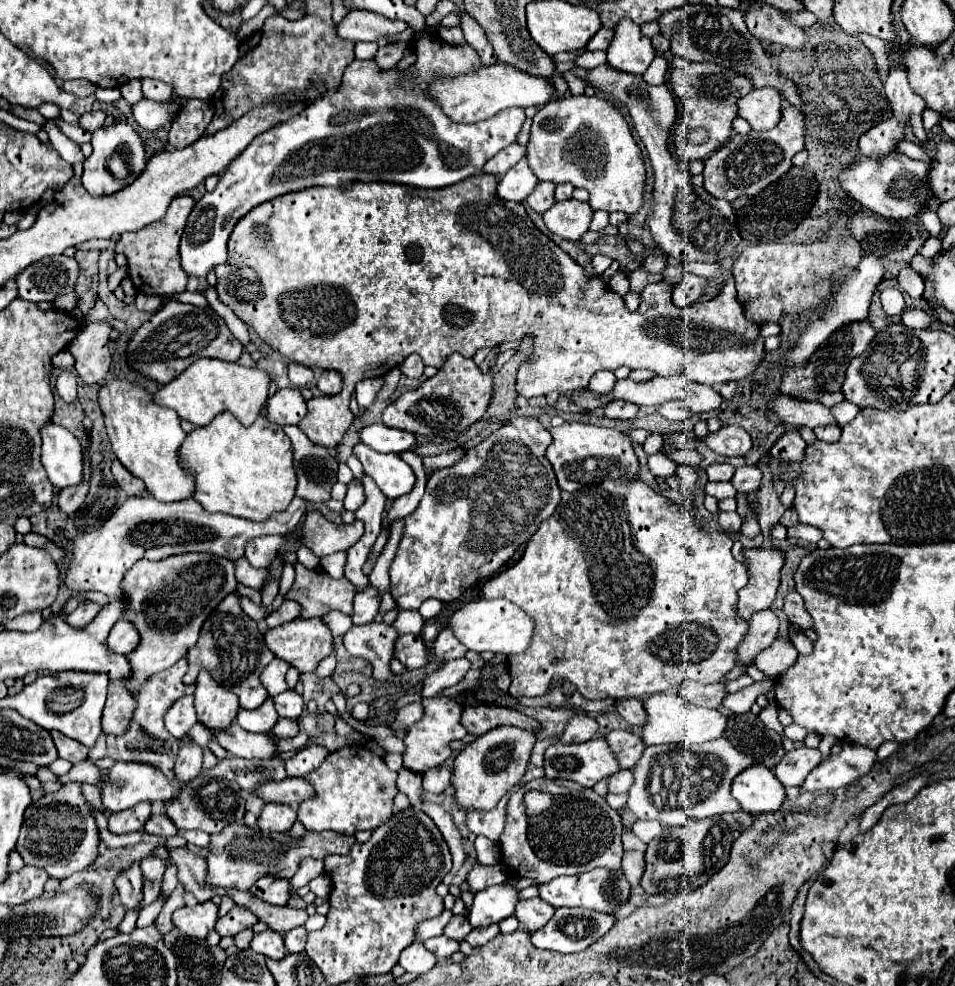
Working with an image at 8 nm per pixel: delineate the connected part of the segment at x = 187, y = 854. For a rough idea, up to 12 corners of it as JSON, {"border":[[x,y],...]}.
{"border":[[168,848],[178,880],[198,902],[224,896],[206,884],[208,864],[198,848]]}

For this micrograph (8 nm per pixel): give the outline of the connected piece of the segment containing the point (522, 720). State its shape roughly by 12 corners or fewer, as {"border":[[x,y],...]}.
{"border":[[466,706],[460,722],[472,736],[498,726],[542,730],[538,720],[500,706]]}

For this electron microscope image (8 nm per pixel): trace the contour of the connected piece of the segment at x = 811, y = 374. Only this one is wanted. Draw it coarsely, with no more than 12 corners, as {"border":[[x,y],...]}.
{"border":[[868,322],[832,334],[778,392],[814,400],[840,392],[850,360],[870,346]]}

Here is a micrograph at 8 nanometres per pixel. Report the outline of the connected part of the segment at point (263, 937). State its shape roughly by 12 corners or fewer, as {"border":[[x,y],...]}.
{"border":[[254,934],[250,948],[272,960],[286,956],[280,934]]}

